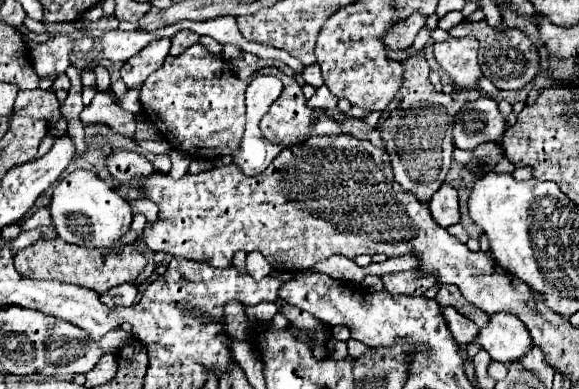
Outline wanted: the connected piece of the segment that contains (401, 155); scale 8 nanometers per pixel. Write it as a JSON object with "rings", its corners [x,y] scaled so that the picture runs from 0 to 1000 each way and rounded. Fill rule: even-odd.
{"rings":[[[708,144],[698,154],[698,211],[674,272],[660,288],[653,308],[653,339],[667,370],[667,386],[677,411],[684,468],[715,494],[722,514],[739,519],[746,499],[763,478],[767,452],[781,411],[781,319],[784,298],[798,283],[798,267],[822,257],[829,237],[822,231],[791,231],[781,242],[753,237],[739,206],[739,159],[729,144]]]}

